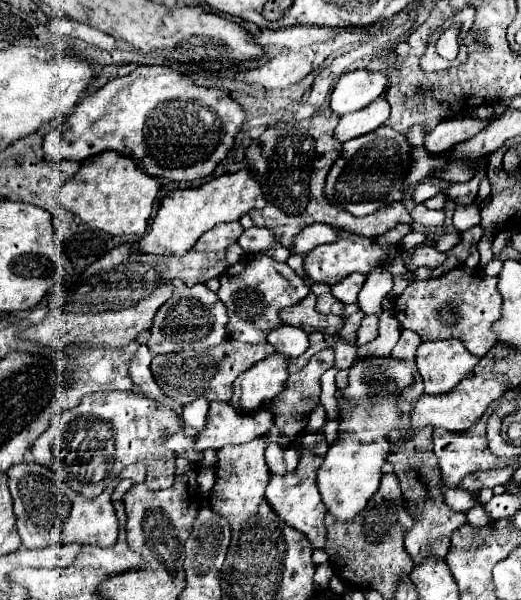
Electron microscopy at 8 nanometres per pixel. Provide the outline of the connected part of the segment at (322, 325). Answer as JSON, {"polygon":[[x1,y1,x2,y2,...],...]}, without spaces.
{"polygon":[[310,293,300,303,292,305,292,307,284,307,280,311,280,321,288,323,292,327,300,327,306,333,312,333,312,331,322,331,322,333,328,333,328,335,338,333,340,327,342,327,342,317,320,315,314,309,314,305,316,305,316,295]]}

